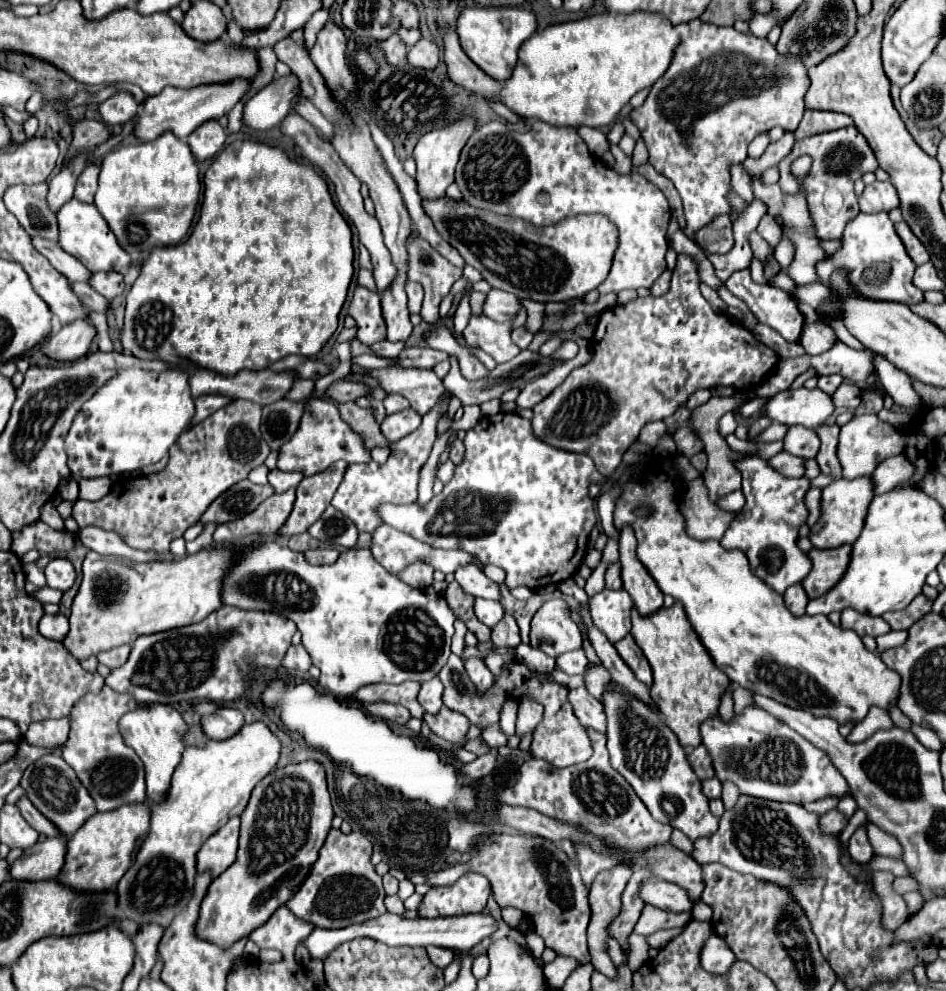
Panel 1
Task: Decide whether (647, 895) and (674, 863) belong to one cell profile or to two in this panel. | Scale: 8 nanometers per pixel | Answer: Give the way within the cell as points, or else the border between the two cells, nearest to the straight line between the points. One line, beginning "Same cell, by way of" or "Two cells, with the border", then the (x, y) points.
Two cells, with the border (654, 876), (668, 882), (673, 882), (680, 886), (680, 888), (687, 890), (689, 897), (692, 897), (694, 902), (692, 912)

